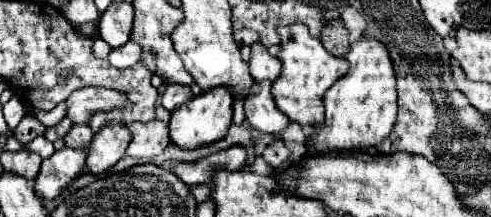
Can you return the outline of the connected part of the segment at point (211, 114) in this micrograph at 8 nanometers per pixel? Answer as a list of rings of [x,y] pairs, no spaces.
[[[206,90],[200,96],[192,96],[190,102],[178,106],[170,118],[170,138],[180,148],[198,148],[204,144],[212,144],[226,136],[232,124],[232,104],[230,90]]]

